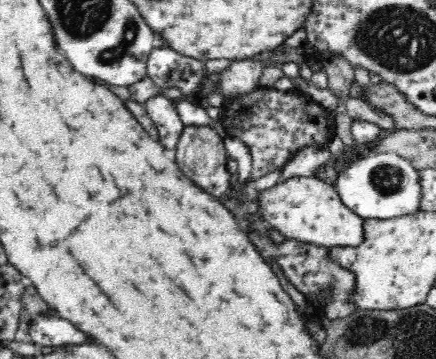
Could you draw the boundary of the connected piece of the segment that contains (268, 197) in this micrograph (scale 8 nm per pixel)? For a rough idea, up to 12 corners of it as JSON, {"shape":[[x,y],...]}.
{"shape":[[316,176],[261,190],[257,214],[286,240],[361,244],[363,221]]}

